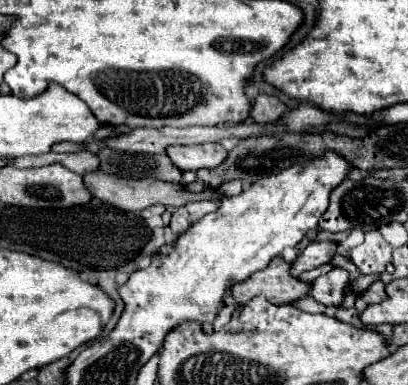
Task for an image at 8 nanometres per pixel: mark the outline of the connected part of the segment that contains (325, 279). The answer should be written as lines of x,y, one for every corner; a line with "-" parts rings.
333,268
331,272
315,278
309,288
309,296
325,306
337,306
343,300
343,288
349,282
349,272

